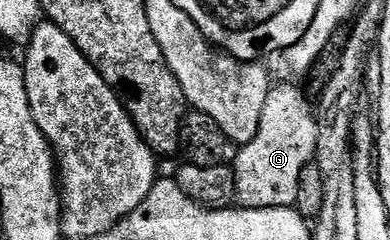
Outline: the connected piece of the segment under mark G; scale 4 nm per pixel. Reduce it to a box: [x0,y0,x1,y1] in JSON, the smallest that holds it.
[233,82,317,210]

